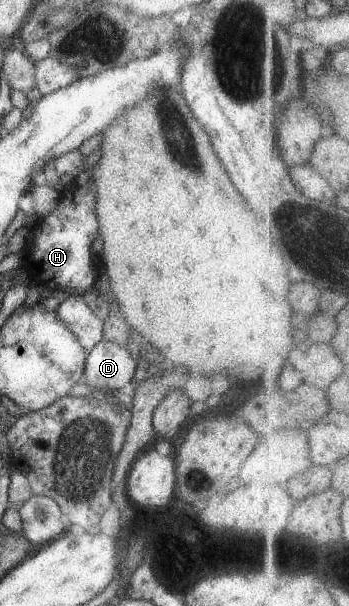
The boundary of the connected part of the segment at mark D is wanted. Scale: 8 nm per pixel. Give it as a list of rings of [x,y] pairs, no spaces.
[[[103,340],[86,356],[86,384],[108,394],[121,390],[131,384],[137,365],[128,348]]]

